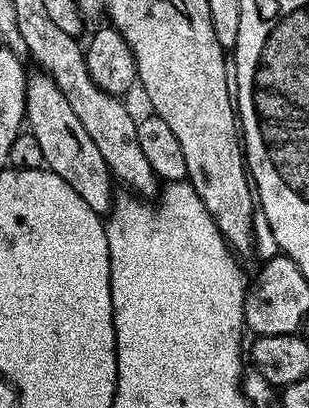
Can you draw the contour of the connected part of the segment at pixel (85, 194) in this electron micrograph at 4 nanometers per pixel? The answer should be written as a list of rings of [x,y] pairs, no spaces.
[[[30,74],[27,81],[25,117],[28,130],[43,149],[45,167],[67,181],[67,185],[71,185],[71,189],[75,189],[75,193],[87,201],[96,215],[108,216],[115,206],[115,180],[109,172],[107,161],[103,161],[103,153],[99,153],[95,141],[91,141],[87,134],[87,129],[83,129],[83,121],[79,121],[75,109],[71,109],[71,101],[67,101],[59,85],[55,85],[50,75],[36,74]]]

